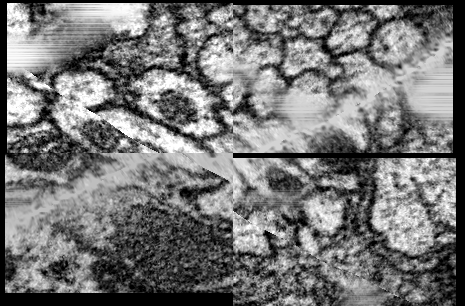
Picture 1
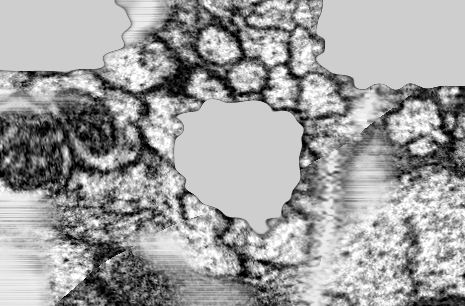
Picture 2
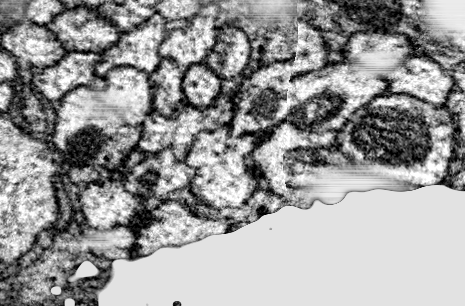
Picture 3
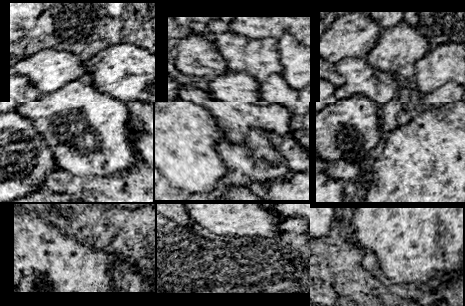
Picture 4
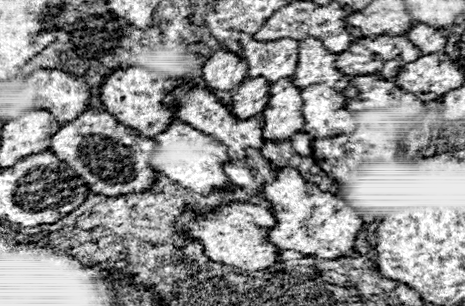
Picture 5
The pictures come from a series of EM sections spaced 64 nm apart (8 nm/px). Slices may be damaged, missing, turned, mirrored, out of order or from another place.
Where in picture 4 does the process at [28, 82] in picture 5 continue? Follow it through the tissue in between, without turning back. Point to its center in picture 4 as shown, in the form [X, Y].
[53, 70]

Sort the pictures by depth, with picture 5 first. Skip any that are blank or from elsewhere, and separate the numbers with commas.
5, 2, 4, 3, 1

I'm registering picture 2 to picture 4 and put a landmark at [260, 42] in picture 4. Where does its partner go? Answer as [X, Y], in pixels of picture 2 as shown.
[276, 36]

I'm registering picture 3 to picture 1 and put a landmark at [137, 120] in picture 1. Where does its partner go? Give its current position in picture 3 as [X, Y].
[304, 79]

